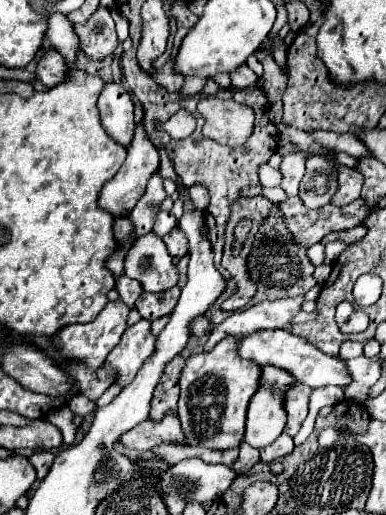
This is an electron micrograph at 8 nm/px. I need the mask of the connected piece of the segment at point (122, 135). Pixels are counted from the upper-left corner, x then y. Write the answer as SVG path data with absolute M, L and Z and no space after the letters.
M106 83L100 97L98 97L98 111L100 121L106 133L122 143L128 145L134 133L134 103L130 93L118 83Z

